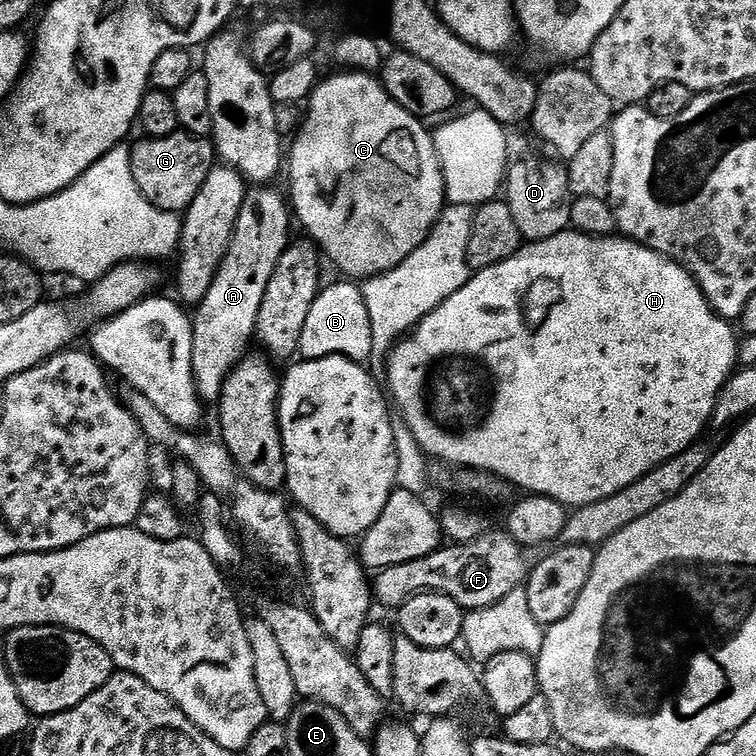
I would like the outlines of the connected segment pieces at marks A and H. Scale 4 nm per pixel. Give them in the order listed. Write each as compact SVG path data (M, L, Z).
M256 186L248 191L246 198L242 202L242 210L238 210L238 222L234 226L234 238L230 242L230 246L226 250L226 258L222 258L222 266L218 266L218 274L214 274L214 282L210 282L210 290L206 290L206 298L202 298L202 302L195 305L194 315L192 316L192 341L194 342L194 382L196 389L200 395L201 401L205 405L215 405L219 401L226 378L236 368L236 365L244 359L249 351L248 343L253 343L256 334L256 323L258 322L258 310L262 310L262 298L266 298L266 286L270 286L270 277L274 274L274 266L278 266L278 258L282 258L284 251L288 249L292 232L292 224L294 228L294 216L290 211L289 201L280 192L275 192L272 186Z
M565 230L554 237L546 238L544 241L525 243L517 250L514 256L506 258L506 262L498 262L498 266L490 266L486 270L469 275L466 286L462 286L462 290L458 290L458 294L446 298L446 302L442 302L442 306L435 308L420 325L413 328L412 331L392 349L392 354L386 361L386 369L388 368L388 384L386 383L386 388L390 393L391 403L394 405L399 419L406 422L410 434L414 434L414 438L418 442L418 446L422 446L425 456L431 458L433 461L441 460L444 464L457 464L457 469L460 470L487 472L490 476L497 476L500 480L507 480L509 484L515 486L517 489L525 488L523 490L525 493L549 496L558 501L559 504L575 510L584 508L587 504L598 502L602 498L610 498L614 494L626 490L626 486L630 486L634 482L638 482L638 478L650 474L650 470L662 466L662 462L670 462L670 458L682 454L686 449L693 447L693 445L703 437L700 435L703 434L704 427L706 429L709 427L712 419L712 411L718 402L720 391L723 390L726 382L738 368L736 362L738 336L737 333L732 333L732 328L733 325L729 323L729 321L725 320L723 316L718 315L717 312L708 305L707 298L702 294L700 287L696 285L696 279L689 274L681 264L675 264L670 258L666 258L646 246L642 246L636 240L629 240L619 234L610 236L584 236L581 232L575 230Z

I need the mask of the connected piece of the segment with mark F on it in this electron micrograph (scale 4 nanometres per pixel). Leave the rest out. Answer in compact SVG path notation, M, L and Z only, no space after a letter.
M489 531L470 543L453 543L441 546L436 552L417 561L403 562L375 573L371 581L375 603L384 608L398 610L410 598L423 592L437 592L446 598L454 598L465 610L486 608L502 602L515 588L524 588L530 571L529 553L514 542L507 531Z

